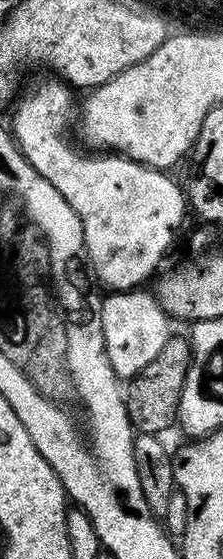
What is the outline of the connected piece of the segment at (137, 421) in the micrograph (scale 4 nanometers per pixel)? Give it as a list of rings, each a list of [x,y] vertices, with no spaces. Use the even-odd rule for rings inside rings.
[[[177,334],[170,335],[168,342],[132,377],[127,384],[127,395],[125,396],[125,409],[129,415],[129,422],[138,433],[151,432],[158,434],[167,431],[178,423],[177,411],[181,395],[185,389],[185,379],[189,362],[187,359],[187,340]]]

